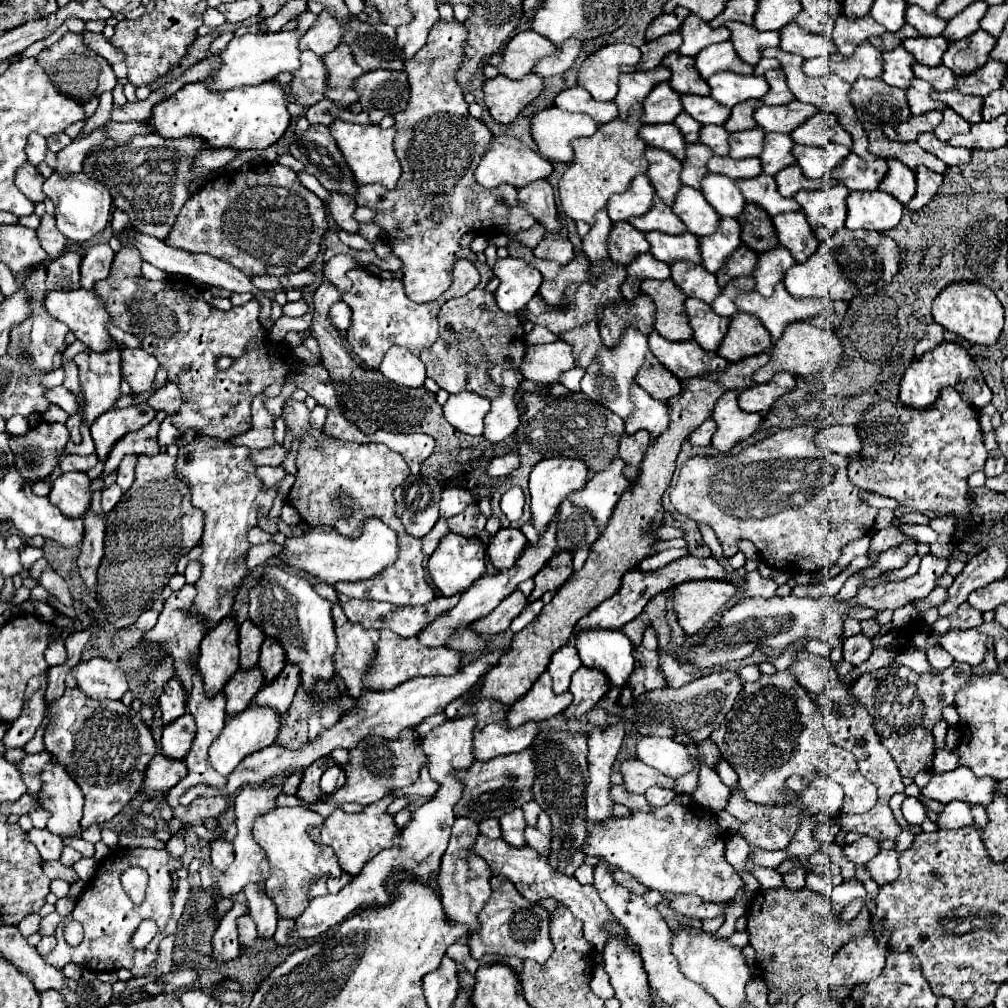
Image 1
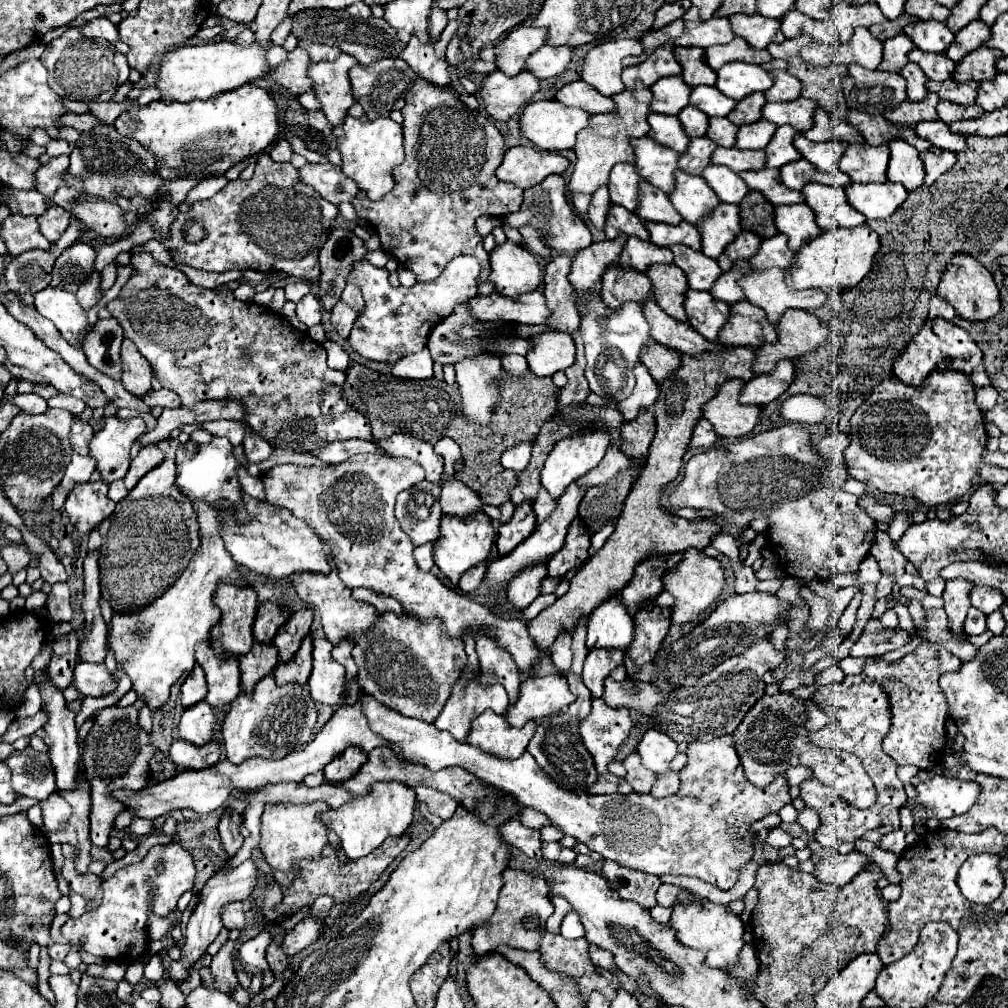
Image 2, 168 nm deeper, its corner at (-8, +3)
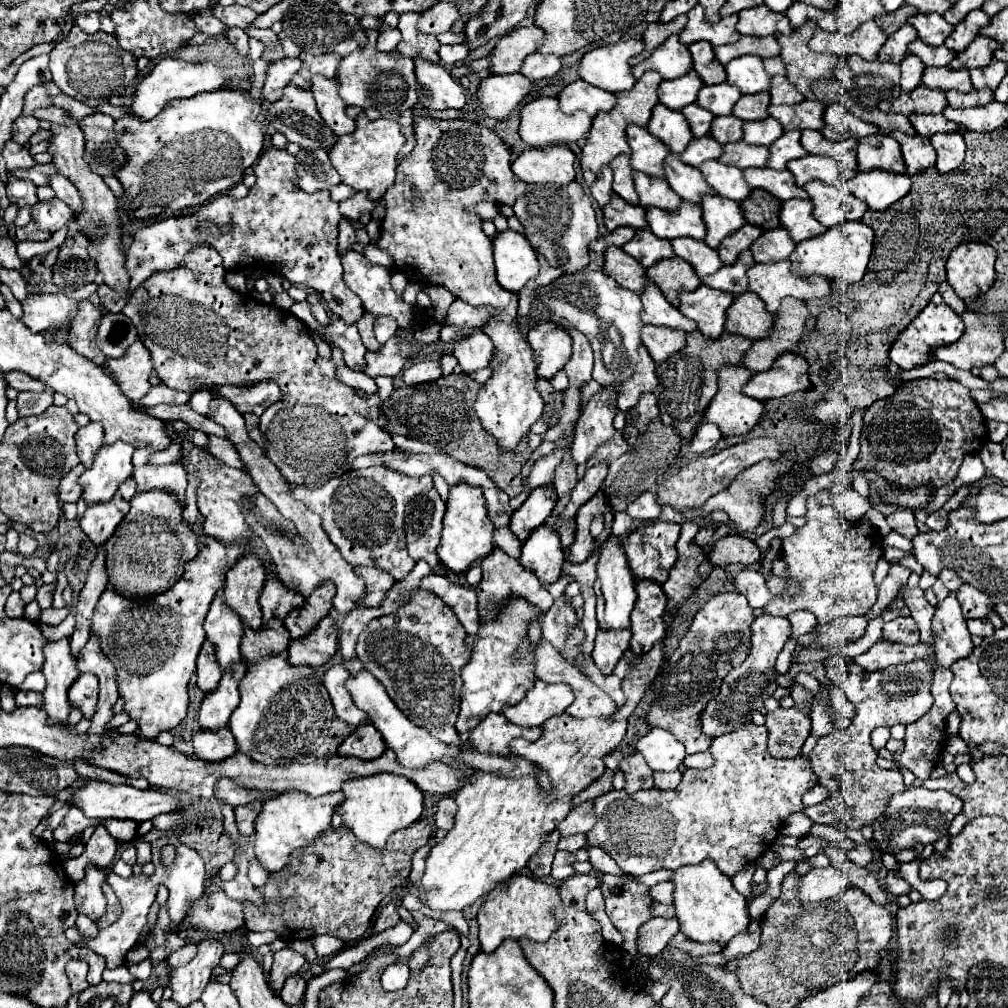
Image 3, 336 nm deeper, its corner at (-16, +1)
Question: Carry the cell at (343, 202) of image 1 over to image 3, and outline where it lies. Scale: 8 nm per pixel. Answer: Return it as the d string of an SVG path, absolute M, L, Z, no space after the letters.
M300 151L296 155L296 173L298 187L306 193L330 189L342 181L324 151Z

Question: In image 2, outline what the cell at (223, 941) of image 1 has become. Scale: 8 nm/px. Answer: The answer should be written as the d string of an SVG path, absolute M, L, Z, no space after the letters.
M226 941L220 951L212 957L212 977L214 977L214 985L218 991L226 993L226 995L232 995L236 985L238 985L238 979L234 975L234 965L232 965L232 959L234 959L234 947L236 943L234 941Z

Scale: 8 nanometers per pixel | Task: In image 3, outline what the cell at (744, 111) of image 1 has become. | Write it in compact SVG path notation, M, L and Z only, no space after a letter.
M754 93L754 95L742 95L734 107L734 117L742 121L760 121L768 117L768 105L770 95L766 93Z

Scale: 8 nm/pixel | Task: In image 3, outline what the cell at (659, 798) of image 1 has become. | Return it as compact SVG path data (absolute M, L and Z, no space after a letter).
M656 771L654 773L654 787L662 789L662 791L672 791L678 787L682 779L682 773L680 771L674 771L674 773L662 773L662 771Z

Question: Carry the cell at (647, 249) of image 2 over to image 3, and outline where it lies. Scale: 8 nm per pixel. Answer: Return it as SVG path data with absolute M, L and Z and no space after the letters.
M636 231L634 239L628 241L622 249L628 255L632 255L644 269L652 267L660 259L674 257L674 249L672 249L670 241L656 239L656 235L652 235L650 231Z

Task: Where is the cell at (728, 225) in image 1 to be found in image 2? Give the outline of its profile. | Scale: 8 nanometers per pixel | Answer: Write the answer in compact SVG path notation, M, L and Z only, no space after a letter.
M720 203L710 213L710 217L704 217L704 221L700 221L700 225L696 225L696 227L702 235L702 253L718 259L718 255L724 251L724 247L730 241L734 241L736 233L742 231L738 205Z

